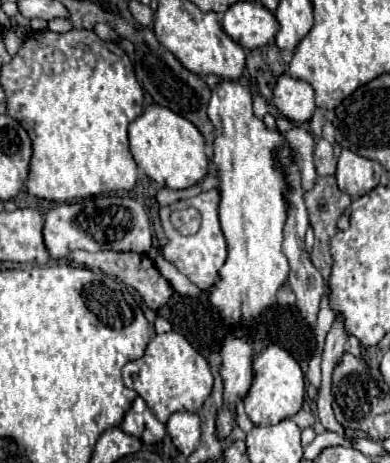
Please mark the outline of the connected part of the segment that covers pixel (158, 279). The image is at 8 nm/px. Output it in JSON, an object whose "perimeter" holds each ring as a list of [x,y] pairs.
{"perimeter":[[[73,251],[73,253],[69,255],[69,261],[79,263],[79,265],[85,265],[85,267],[89,267],[89,269],[97,267],[97,269],[101,269],[101,271],[105,271],[105,273],[111,273],[111,275],[119,277],[123,283],[135,287],[151,309],[163,307],[163,305],[169,301],[171,293],[173,293],[173,287],[169,285],[169,281],[163,279],[163,277],[159,275],[159,271],[155,269],[155,263],[153,263],[147,255],[137,255],[137,253],[115,253],[115,251],[99,251],[99,253]]]}

